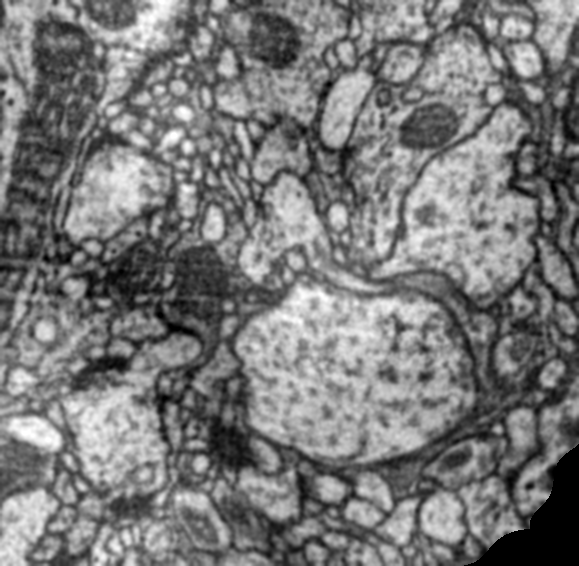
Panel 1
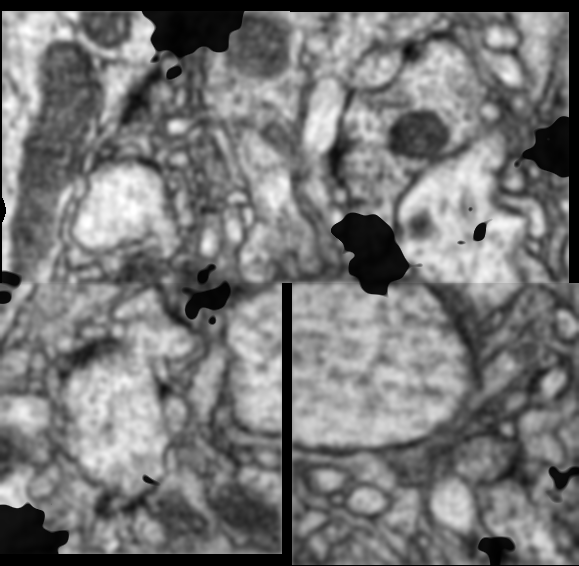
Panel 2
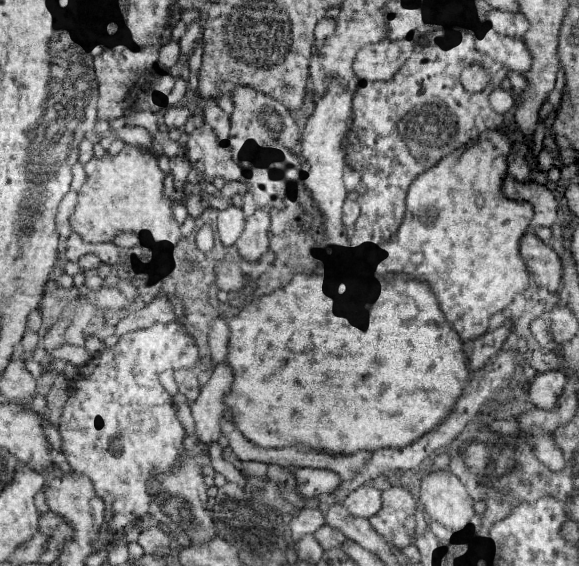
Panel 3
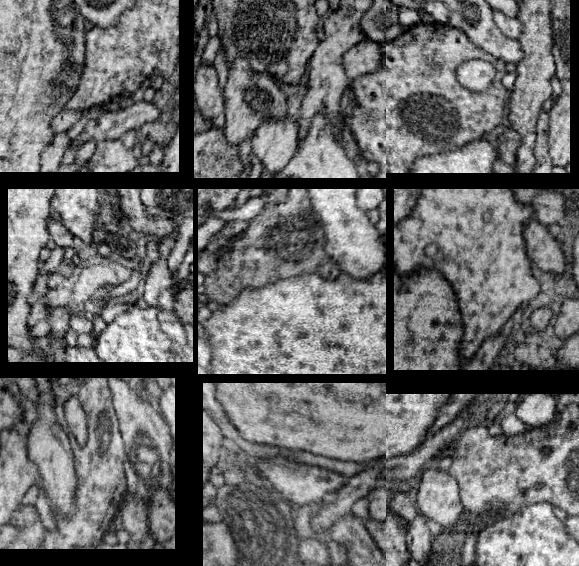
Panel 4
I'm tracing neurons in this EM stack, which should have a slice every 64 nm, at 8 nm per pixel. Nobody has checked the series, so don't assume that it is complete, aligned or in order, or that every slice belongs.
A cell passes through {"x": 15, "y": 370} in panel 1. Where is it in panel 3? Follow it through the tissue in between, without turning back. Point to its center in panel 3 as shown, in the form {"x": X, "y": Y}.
{"x": 16, "y": 385}

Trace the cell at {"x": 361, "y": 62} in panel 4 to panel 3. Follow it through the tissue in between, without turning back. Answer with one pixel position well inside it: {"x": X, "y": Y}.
{"x": 376, "y": 62}

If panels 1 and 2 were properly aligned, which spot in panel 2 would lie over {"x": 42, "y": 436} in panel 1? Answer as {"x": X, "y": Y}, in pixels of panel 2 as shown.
{"x": 42, "y": 417}

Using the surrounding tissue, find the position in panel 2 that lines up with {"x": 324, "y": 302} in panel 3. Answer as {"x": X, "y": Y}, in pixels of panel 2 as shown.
{"x": 326, "y": 301}

